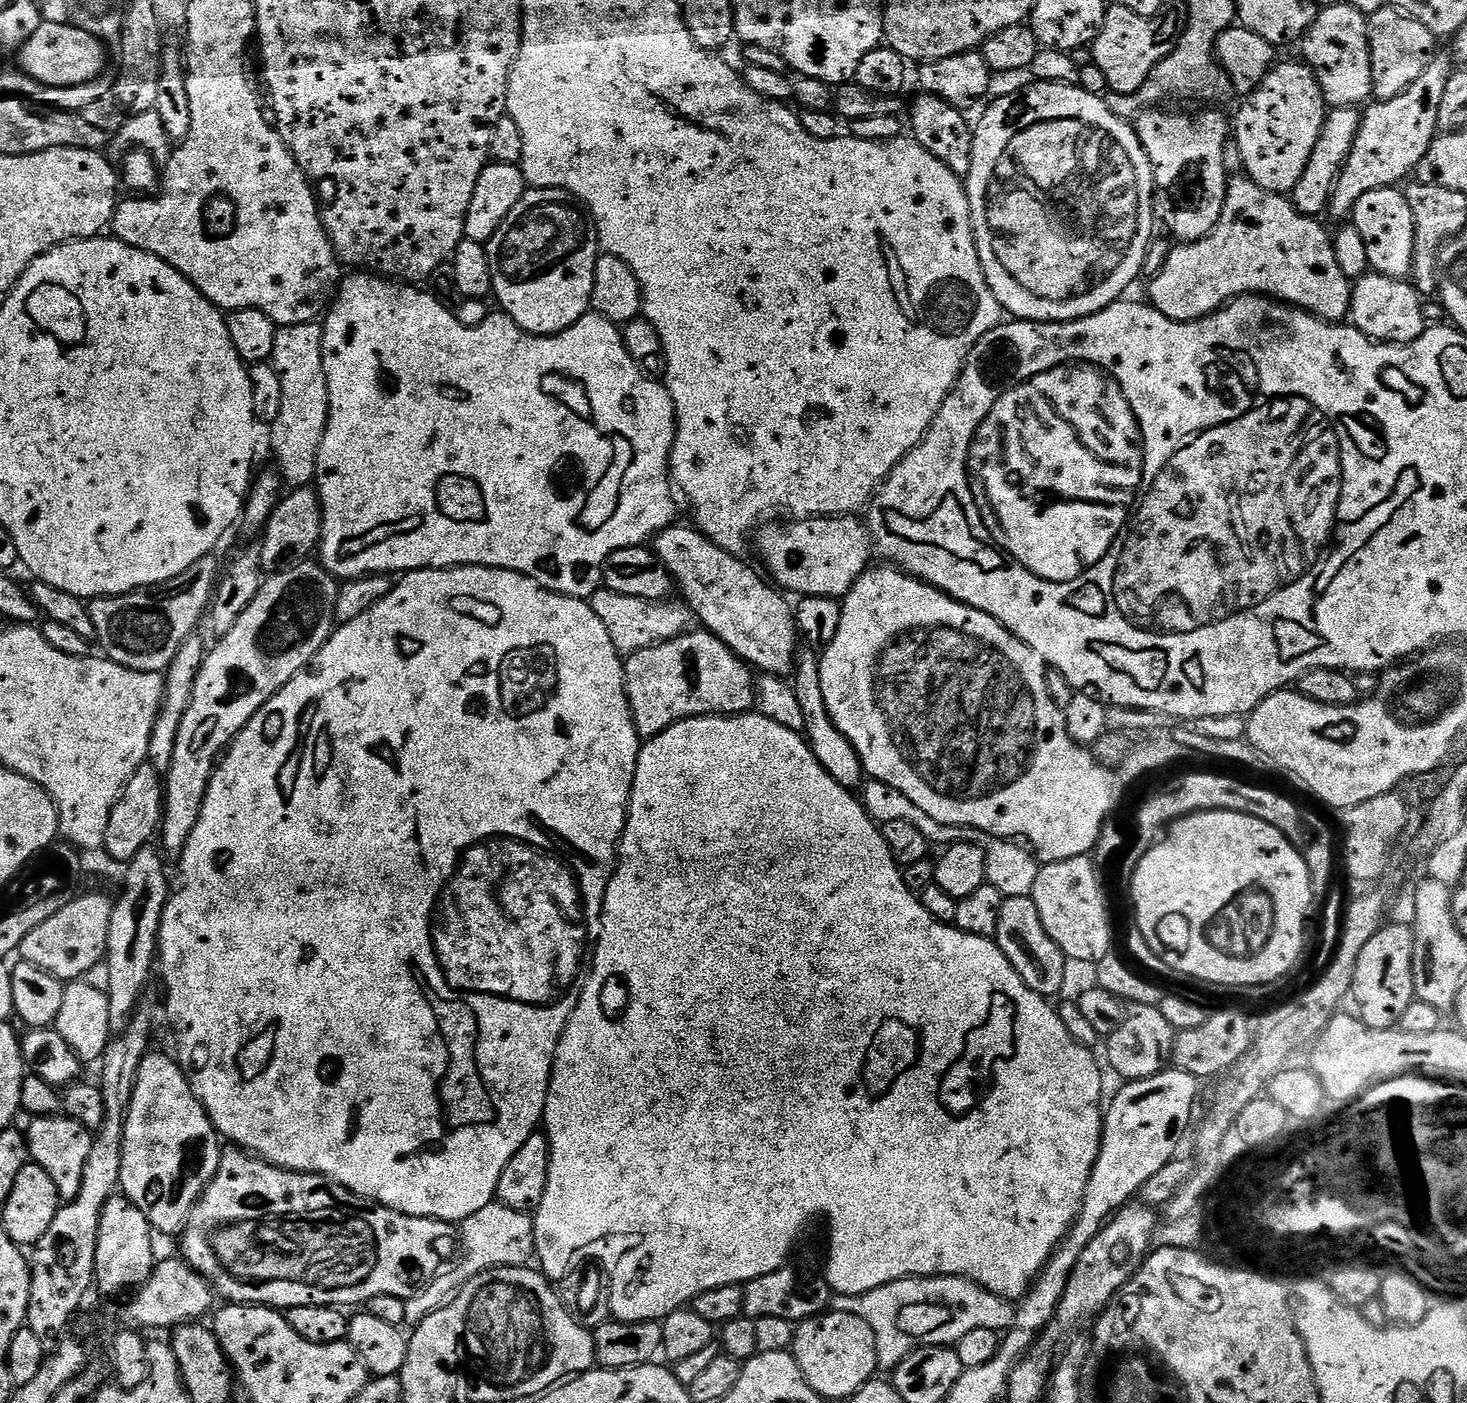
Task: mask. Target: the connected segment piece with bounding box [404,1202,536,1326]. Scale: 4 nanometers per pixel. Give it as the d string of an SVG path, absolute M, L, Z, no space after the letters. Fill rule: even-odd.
M493 1202L482 1206L478 1214L470 1214L470 1218L462 1221L462 1228L464 1228L464 1257L457 1262L453 1272L445 1271L437 1275L423 1291L404 1301L405 1325L418 1325L431 1312L437 1312L444 1307L449 1297L463 1288L464 1283L470 1278L491 1268L523 1268L533 1259L536 1250L536 1226L529 1213L519 1212L505 1204Z

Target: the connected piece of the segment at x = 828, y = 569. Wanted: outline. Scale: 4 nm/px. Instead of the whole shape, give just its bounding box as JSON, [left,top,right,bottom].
[754,515,872,598]

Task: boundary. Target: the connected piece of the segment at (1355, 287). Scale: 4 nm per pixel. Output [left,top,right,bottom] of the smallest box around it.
[1350,271,1426,344]

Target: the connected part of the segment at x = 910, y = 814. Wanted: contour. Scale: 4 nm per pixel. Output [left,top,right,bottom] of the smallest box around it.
[870,784,1041,899]

